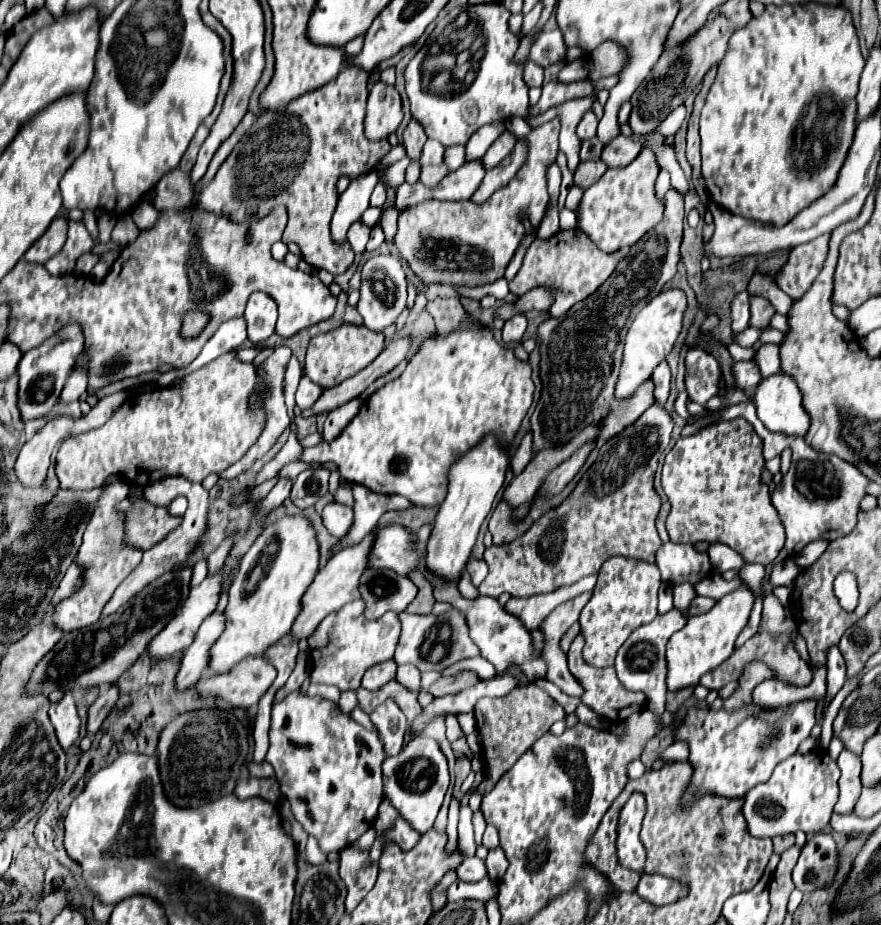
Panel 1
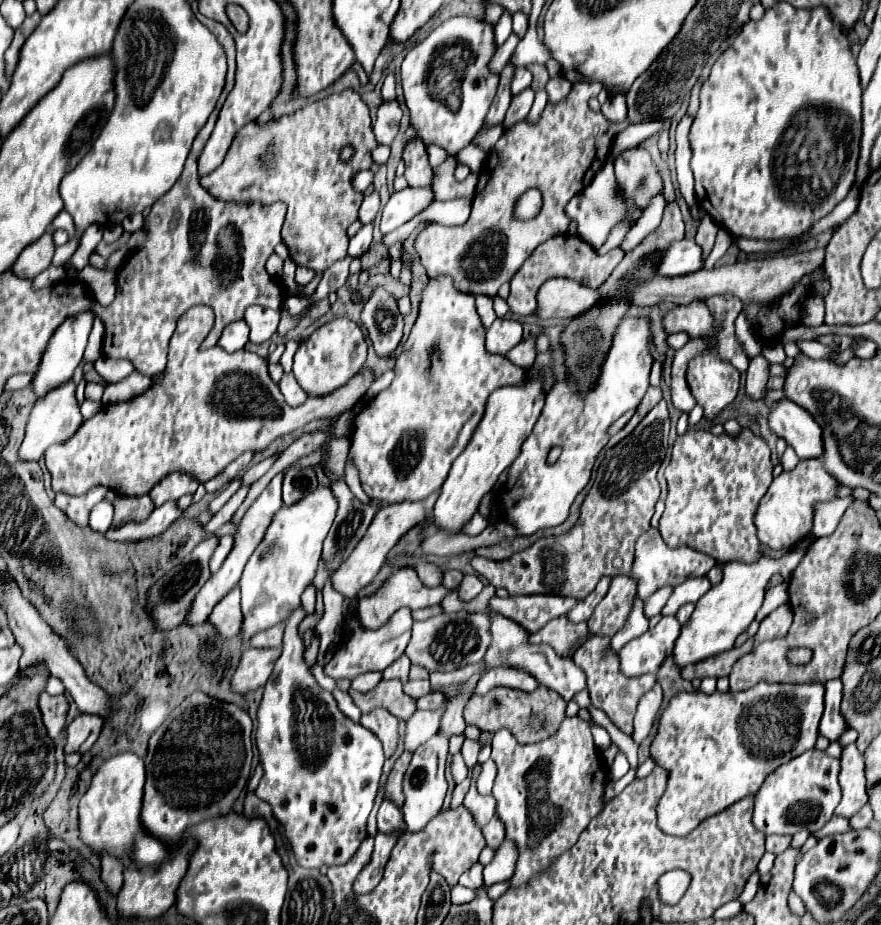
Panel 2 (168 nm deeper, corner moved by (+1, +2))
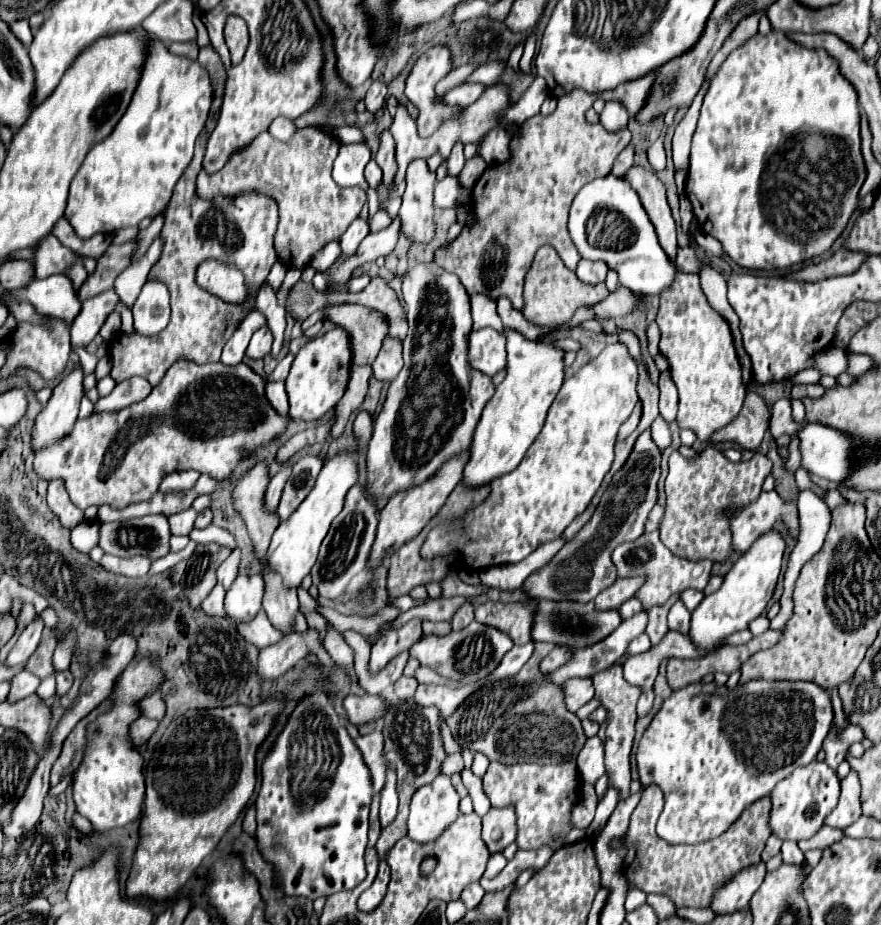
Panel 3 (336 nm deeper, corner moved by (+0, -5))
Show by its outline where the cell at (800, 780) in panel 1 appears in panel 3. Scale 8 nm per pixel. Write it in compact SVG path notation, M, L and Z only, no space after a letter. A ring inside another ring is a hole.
M813 761L805 767L795 769L787 779L777 783L777 787L771 793L773 809L771 809L769 823L771 823L773 833L781 839L791 839L791 841L813 837L821 829L823 819L835 809L839 801L839 791L841 791L839 779L829 769L827 763Z

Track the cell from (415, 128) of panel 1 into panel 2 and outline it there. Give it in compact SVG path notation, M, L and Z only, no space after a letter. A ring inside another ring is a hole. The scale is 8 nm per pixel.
M412 140L412 144L404 146L404 162L406 162L406 180L410 186L420 188L432 182L432 166L428 164L426 146L422 140Z

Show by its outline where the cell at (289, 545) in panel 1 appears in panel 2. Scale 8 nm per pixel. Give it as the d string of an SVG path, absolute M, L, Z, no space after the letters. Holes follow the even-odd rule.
M322 486L306 494L300 502L292 506L282 506L276 512L264 540L250 556L240 580L244 614L240 636L244 644L248 644L254 634L272 628L274 624L286 620L296 608L300 608L300 596L312 584L312 578L322 558L322 544L334 522L334 516L336 498L332 496L330 488Z

